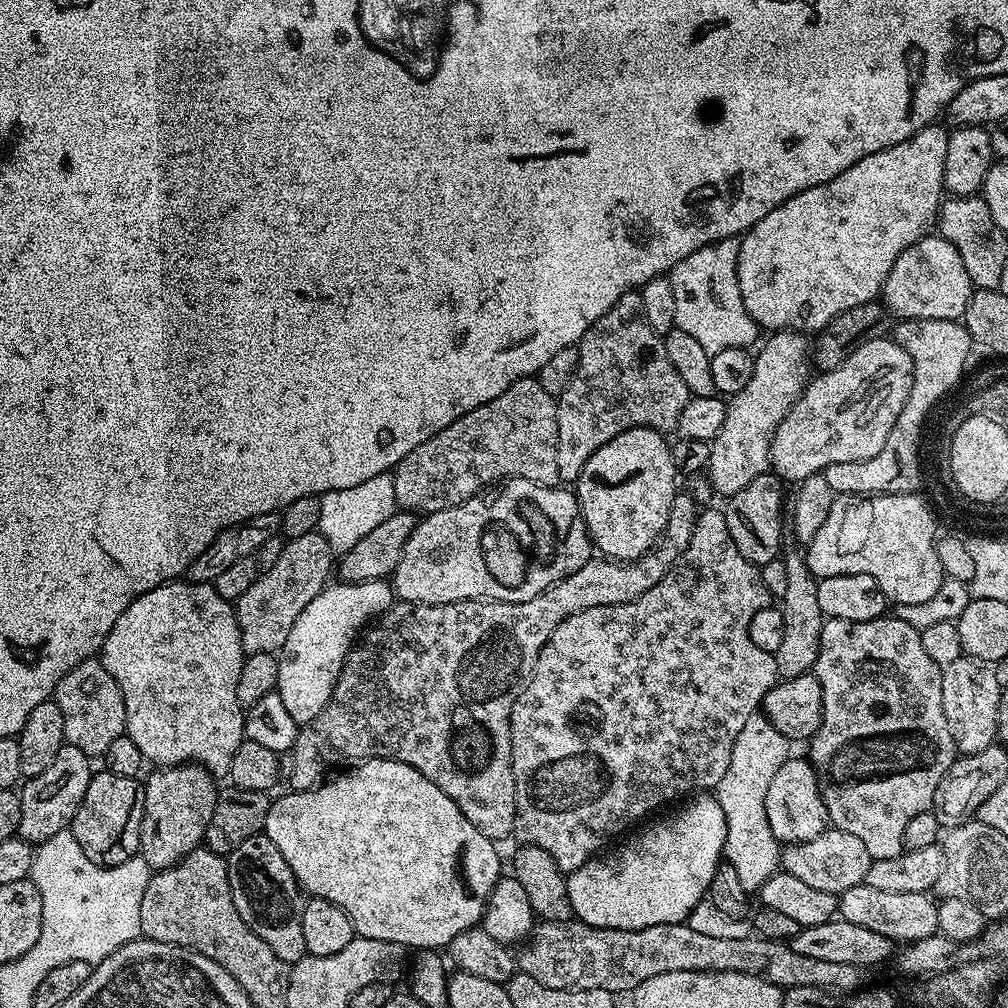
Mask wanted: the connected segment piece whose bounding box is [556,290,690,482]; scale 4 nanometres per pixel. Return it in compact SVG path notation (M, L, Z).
M639 291L622 294L616 305L586 330L578 347L578 370L556 401L558 474L564 482L576 481L590 457L626 430L656 428L671 433L682 406L690 399L686 382L678 378L678 370L666 358L661 333L646 322Z

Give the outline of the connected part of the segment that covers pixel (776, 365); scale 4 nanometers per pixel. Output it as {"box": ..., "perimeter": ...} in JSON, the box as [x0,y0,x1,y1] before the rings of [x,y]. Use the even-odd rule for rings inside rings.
{"box":[706,330,814,497],"perimeter":[[[776,330],[764,345],[759,345],[760,353],[754,356],[754,374],[750,382],[742,386],[736,395],[727,401],[726,422],[722,430],[711,440],[710,462],[706,469],[712,489],[721,497],[738,494],[758,474],[769,471],[770,446],[782,418],[794,406],[794,402],[808,386],[814,372],[814,360],[810,355],[809,337],[803,332]]]}

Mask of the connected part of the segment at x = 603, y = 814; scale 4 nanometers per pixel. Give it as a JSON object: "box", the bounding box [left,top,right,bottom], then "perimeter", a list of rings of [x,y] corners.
{"box":[510,506,770,874],"perimeter":[[[716,506],[705,507],[697,515],[692,541],[688,543],[682,560],[669,570],[658,586],[646,590],[646,594],[634,602],[594,606],[563,620],[554,634],[550,634],[546,646],[542,646],[538,662],[528,679],[528,687],[520,693],[512,707],[510,742],[512,773],[516,783],[516,817],[512,830],[520,844],[542,846],[542,850],[556,859],[566,874],[578,870],[587,860],[607,849],[615,836],[623,837],[635,820],[643,821],[651,817],[651,812],[662,807],[667,800],[676,800],[679,796],[688,798],[716,789],[730,766],[730,754],[734,750],[734,742],[738,742],[738,733],[752,716],[757,715],[757,711],[748,708],[748,627],[752,615],[770,600],[768,591],[758,586],[759,567],[751,564],[742,550],[734,546],[734,538],[730,538],[723,511],[719,507],[716,509]]]}

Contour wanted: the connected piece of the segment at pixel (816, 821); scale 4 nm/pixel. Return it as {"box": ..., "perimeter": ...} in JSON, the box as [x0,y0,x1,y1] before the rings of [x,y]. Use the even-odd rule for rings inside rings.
{"box":[766,758,829,846],"perimeter":[[[789,758],[778,766],[778,774],[774,774],[770,790],[766,790],[766,818],[774,838],[784,846],[813,840],[826,831],[829,827],[828,811],[822,802],[820,783],[811,760]]]}

